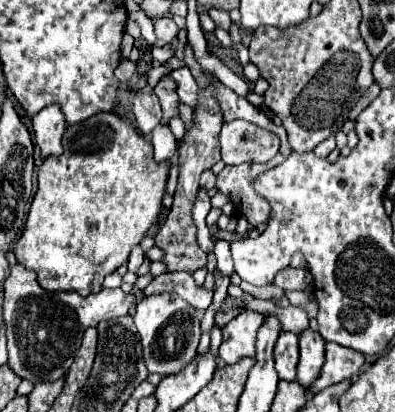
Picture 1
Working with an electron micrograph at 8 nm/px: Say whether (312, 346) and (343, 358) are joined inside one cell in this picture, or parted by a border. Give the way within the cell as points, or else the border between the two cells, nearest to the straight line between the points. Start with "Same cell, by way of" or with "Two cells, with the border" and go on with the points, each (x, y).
Two cells, with the border (308, 390), (314, 385), (314, 382), (316, 382), (316, 380), (319, 378), (320, 372), (322, 371), (322, 366), (324, 366), (325, 364), (326, 341)

